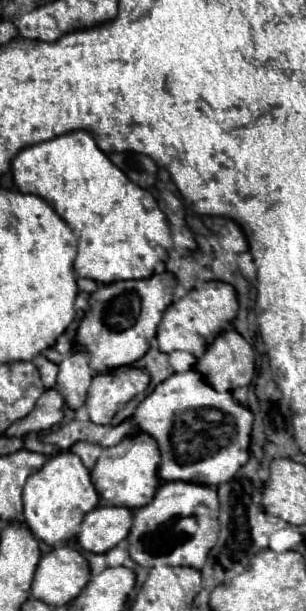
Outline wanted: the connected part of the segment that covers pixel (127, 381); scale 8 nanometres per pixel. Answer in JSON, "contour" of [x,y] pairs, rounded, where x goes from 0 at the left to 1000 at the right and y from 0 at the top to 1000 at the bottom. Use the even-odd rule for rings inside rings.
{"contour":[[[379,602],[301,619],[281,674],[307,694],[359,694],[373,678],[412,664],[444,645],[464,645],[490,619],[451,602]]]}

